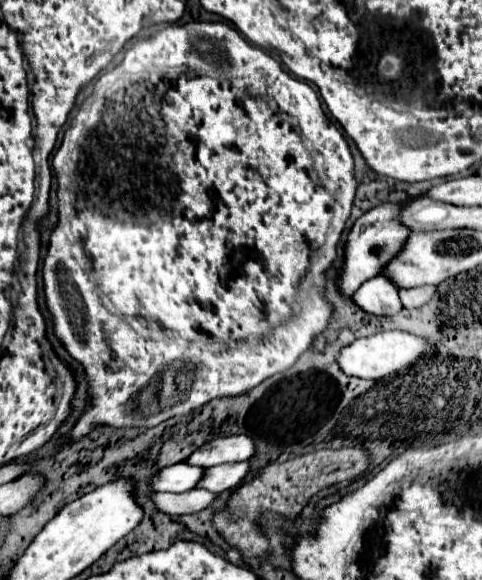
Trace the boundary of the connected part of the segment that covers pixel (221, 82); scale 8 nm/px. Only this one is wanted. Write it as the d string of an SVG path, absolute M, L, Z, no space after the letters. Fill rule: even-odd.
M193 22L185 26L167 26L165 30L157 32L149 40L139 40L135 46L131 46L125 52L125 60L111 72L103 74L97 84L95 92L85 100L83 106L91 106L93 112L83 122L83 132L75 136L73 148L69 152L63 152L60 148L54 154L52 167L58 183L58 222L51 234L49 252L43 264L43 282L45 282L45 296L47 306L53 314L53 326L59 340L65 344L67 352L83 364L87 378L89 378L89 394L91 394L91 406L83 414L83 418L75 424L75 428L67 434L71 440L79 440L85 434L89 434L97 424L107 424L113 428L127 428L127 426L157 426L173 416L187 414L193 408L199 408L207 404L209 400L223 398L223 396L239 396L247 390L261 384L265 378L283 372L295 364L295 360L311 348L313 338L323 332L331 318L331 306L325 304L315 292L307 304L299 304L299 312L293 312L291 302L297 292L299 280L303 274L307 274L313 252L319 252L319 272L325 272L331 266L331 256L335 256L335 244L343 232L345 220L349 218L353 196L355 196L355 176L353 176L353 156L349 152L349 144L343 138L343 134L335 128L335 124L325 116L321 102L315 94L315 90L297 78L291 78L287 72L279 68L279 62L267 54L263 48L247 42L237 30L233 30L227 24L221 22ZM271 106L277 106L277 112L273 112ZM107 108L113 108L119 116L119 124L113 128L105 126L103 114ZM303 138L313 144L313 150L323 156L323 174L331 180L331 186L327 186L325 176L321 172L313 172L313 156L307 152ZM55 156L63 156L63 160L55 160ZM287 310L287 320L283 324L271 324L279 322L279 312ZM124 314L137 316L139 320L155 320L165 330L161 338L164 340L149 340L139 338L139 334L129 332L133 330ZM168 332L177 332L188 344L181 344L179 339L168 337Z

